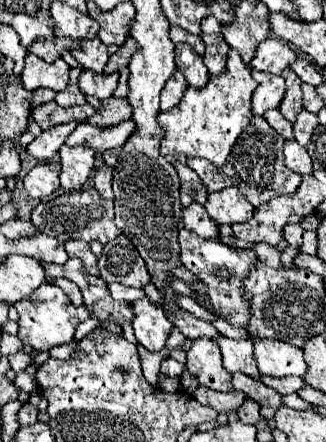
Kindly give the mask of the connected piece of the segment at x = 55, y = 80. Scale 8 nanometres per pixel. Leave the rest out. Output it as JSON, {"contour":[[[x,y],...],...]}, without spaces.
{"contour":[[[27,53],[21,83],[27,91],[47,87],[47,89],[53,89],[59,93],[69,85],[69,65],[63,59],[57,59],[53,63],[45,63],[37,55]]]}

